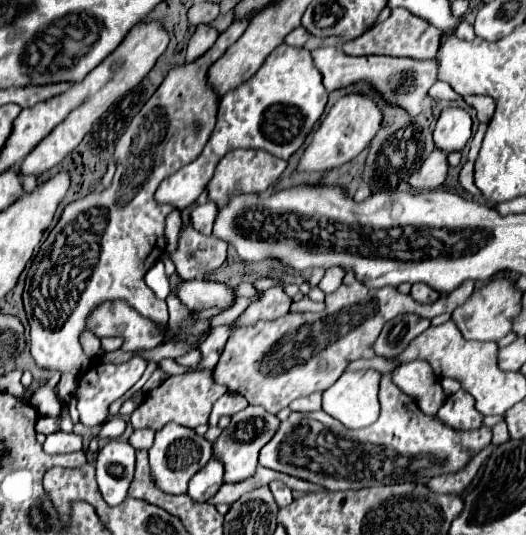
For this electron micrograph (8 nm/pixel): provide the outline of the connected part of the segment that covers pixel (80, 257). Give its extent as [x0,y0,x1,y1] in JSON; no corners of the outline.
[24,23,248,375]

